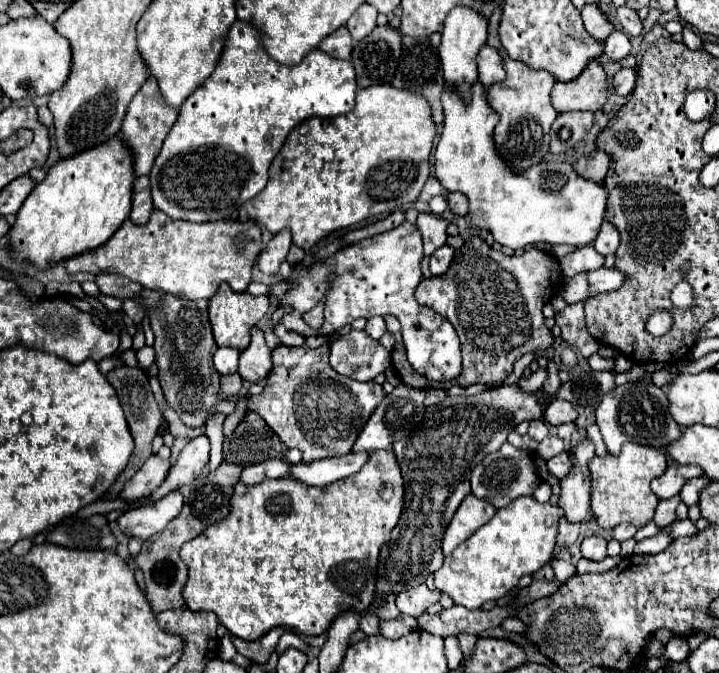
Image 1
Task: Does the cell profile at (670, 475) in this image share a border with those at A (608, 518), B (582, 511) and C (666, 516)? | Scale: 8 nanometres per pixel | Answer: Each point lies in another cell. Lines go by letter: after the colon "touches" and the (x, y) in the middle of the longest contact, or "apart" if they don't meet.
A: touches (654, 478)
B: apart
C: touches (669, 498)

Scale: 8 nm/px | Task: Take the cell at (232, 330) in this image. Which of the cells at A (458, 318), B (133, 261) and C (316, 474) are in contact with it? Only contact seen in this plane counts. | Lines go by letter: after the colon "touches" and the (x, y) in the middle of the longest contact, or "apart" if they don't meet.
A: apart
B: touches (230, 288)
C: apart

